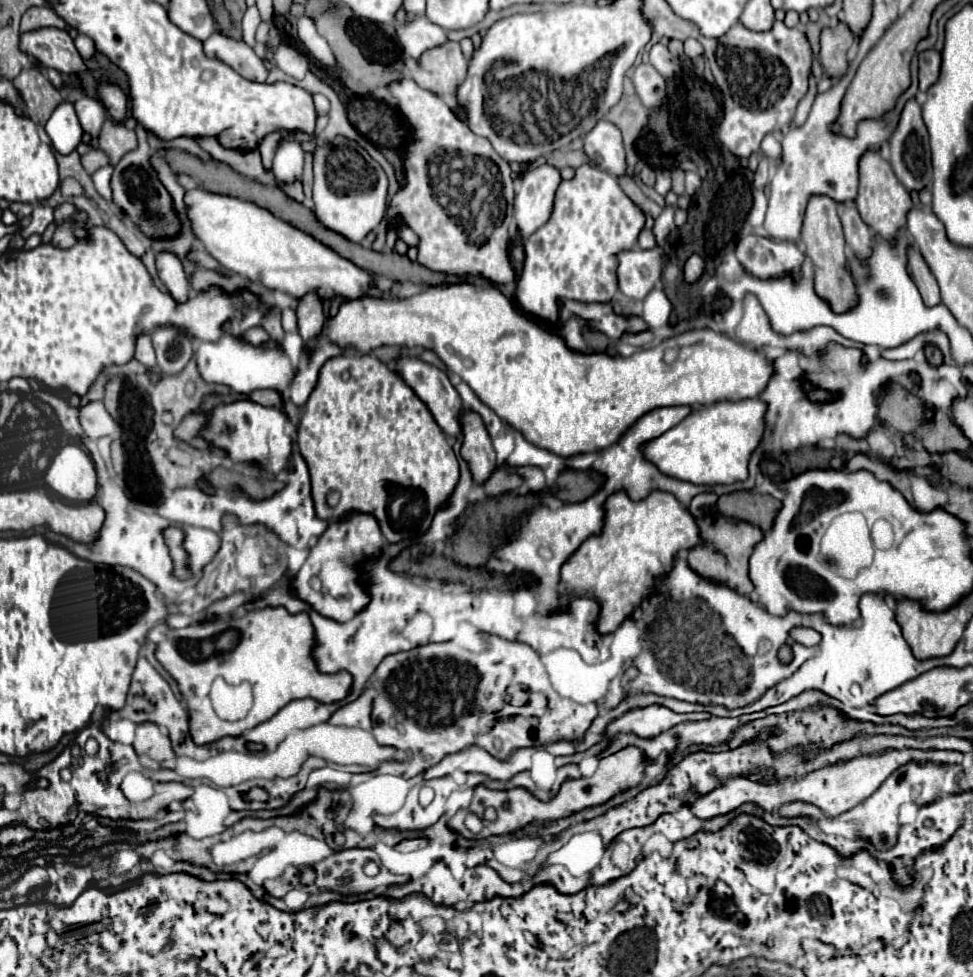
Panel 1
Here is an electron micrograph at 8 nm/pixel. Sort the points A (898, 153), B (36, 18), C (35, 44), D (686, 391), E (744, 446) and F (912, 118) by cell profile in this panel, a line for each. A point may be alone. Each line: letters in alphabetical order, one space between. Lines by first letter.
A F
B
C
D
E

